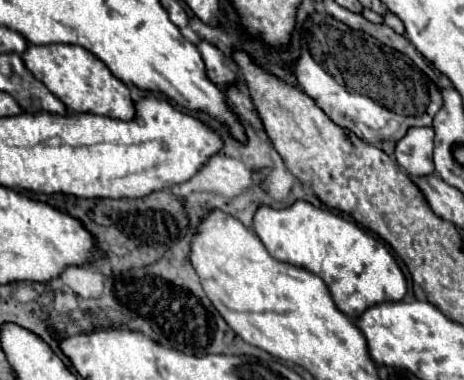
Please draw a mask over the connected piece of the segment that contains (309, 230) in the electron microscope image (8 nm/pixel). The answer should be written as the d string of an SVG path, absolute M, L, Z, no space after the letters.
M303 200L281 210L261 206L253 230L275 260L317 274L327 284L337 308L349 318L357 318L381 302L399 302L407 294L407 280L385 244L335 212L315 208Z

